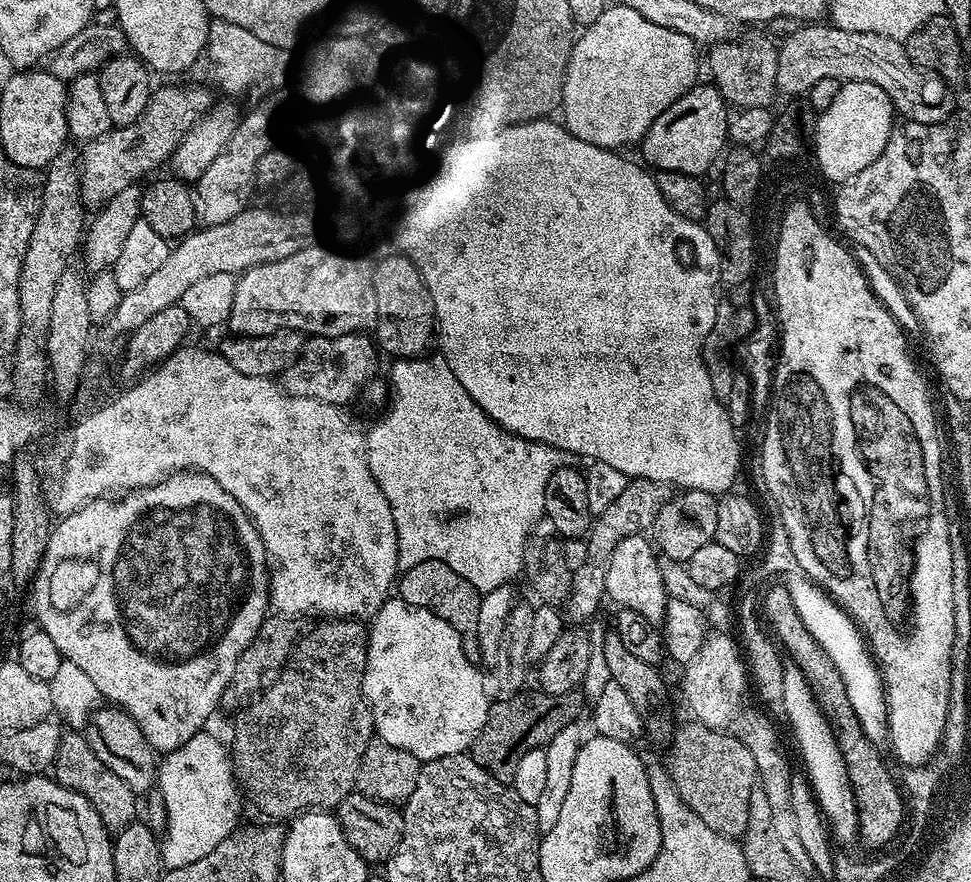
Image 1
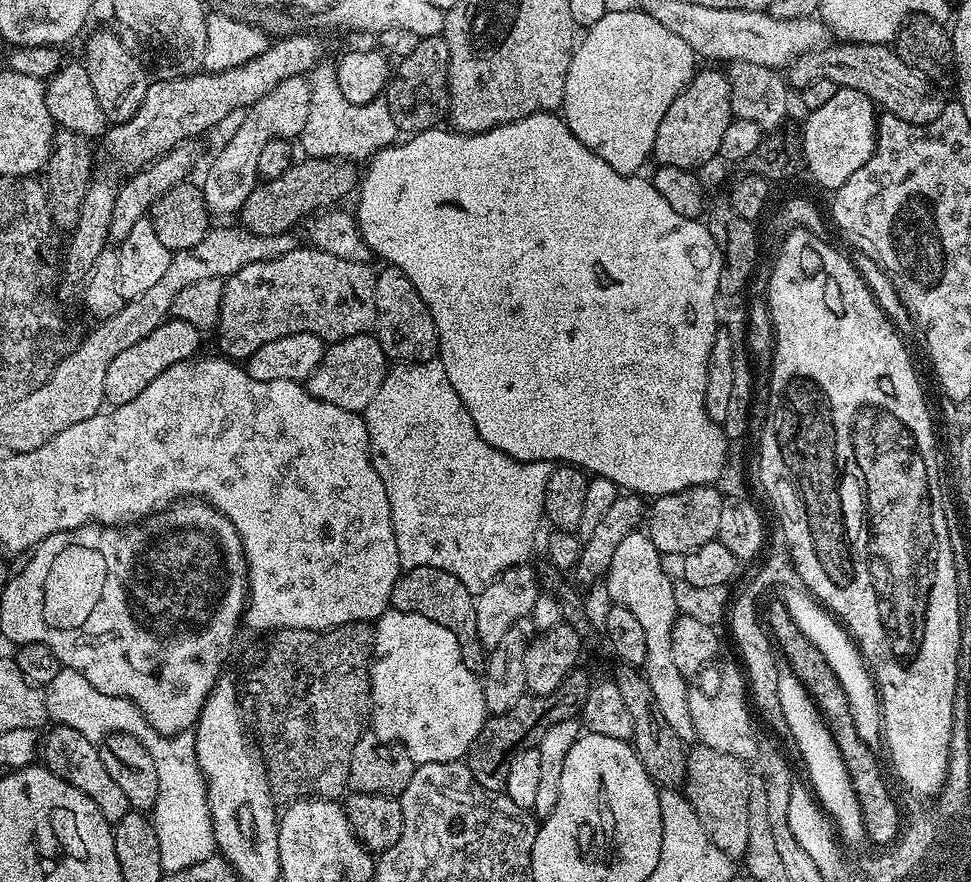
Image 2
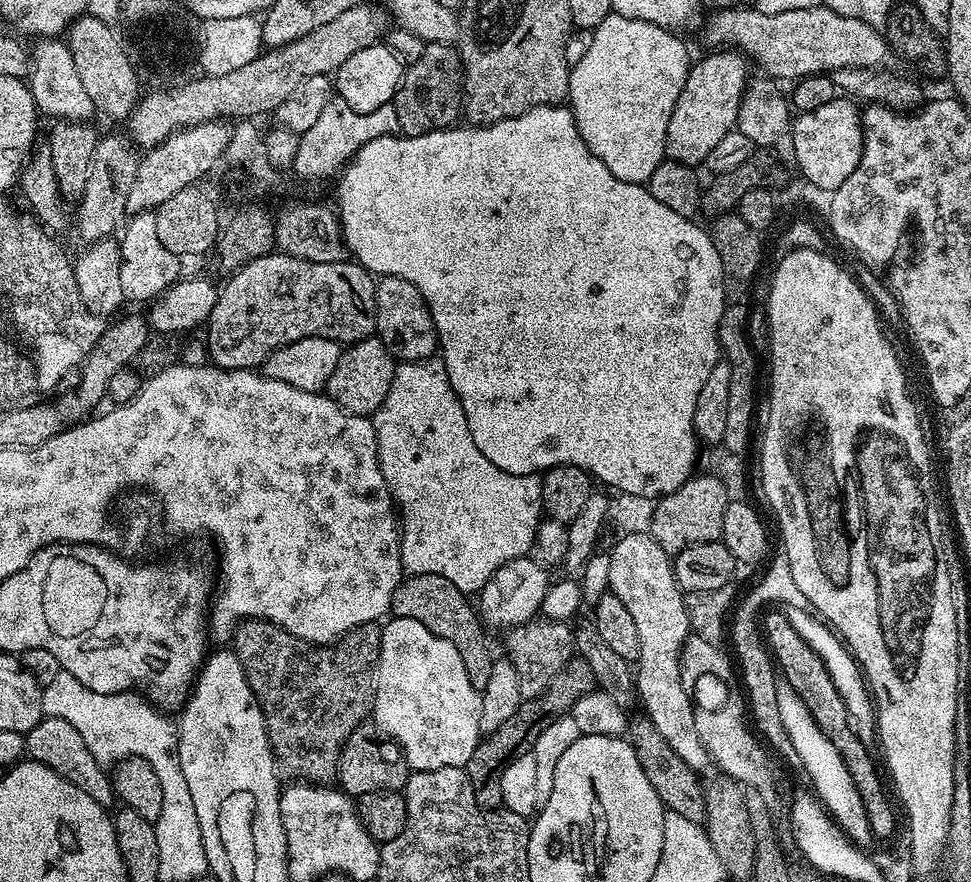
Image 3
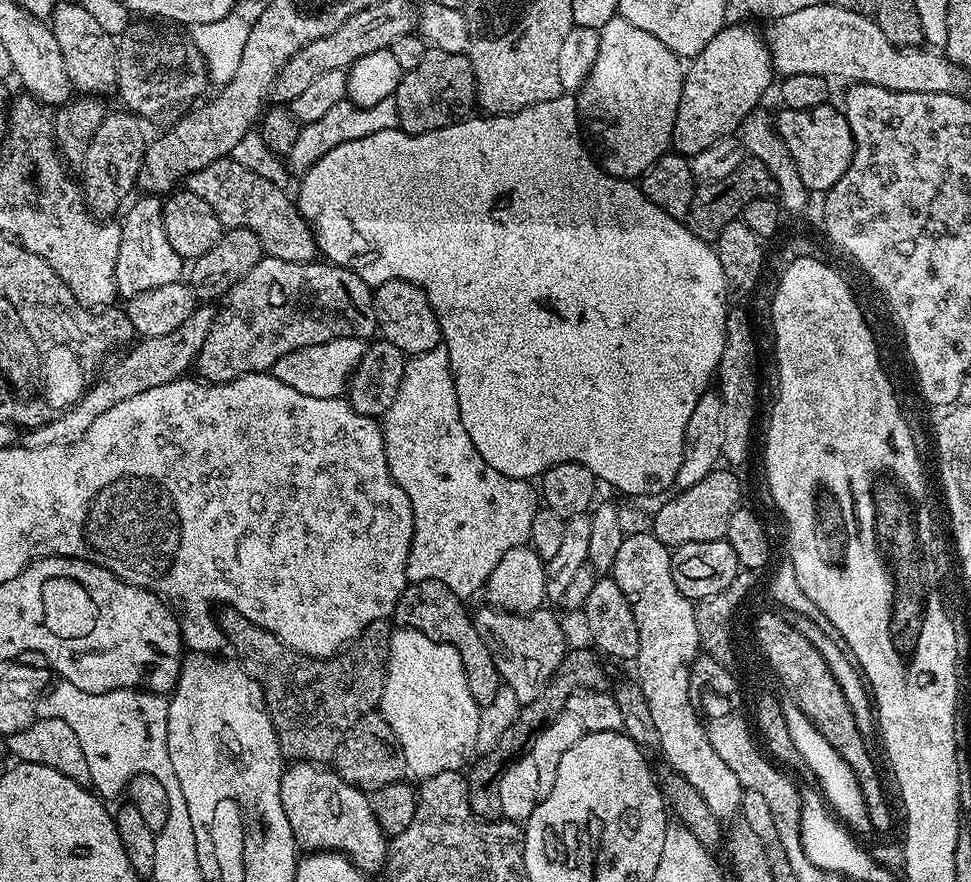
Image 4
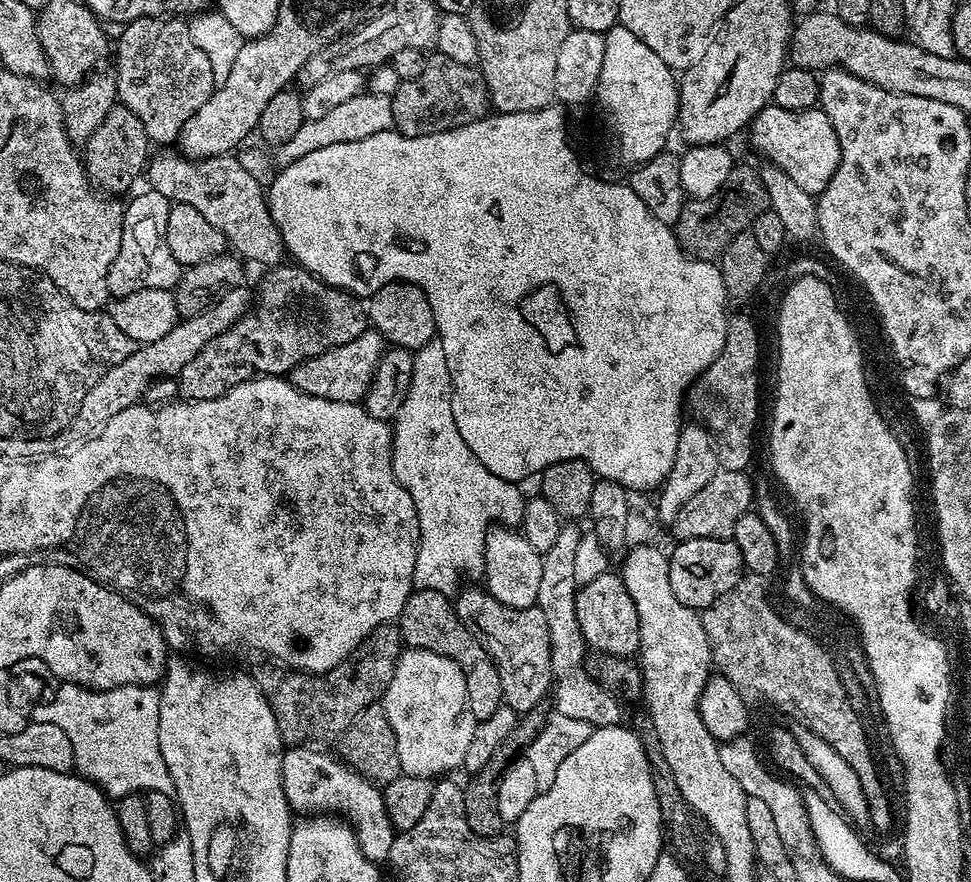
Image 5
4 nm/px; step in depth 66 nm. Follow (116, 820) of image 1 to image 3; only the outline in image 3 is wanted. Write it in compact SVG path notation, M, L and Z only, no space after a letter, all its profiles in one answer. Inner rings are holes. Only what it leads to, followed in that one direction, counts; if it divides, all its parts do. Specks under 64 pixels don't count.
M44 716L35 724L24 736L24 747L26 749L27 759L37 760L39 764L46 765L47 768L53 768L54 771L62 778L66 778L66 782L70 782L74 786L78 786L78 790L82 790L86 794L90 794L90 798L94 798L94 802L108 806L114 800L114 784L108 776L105 767L94 758L94 754L90 754L90 750L86 750L86 742L82 742L78 730L74 730L74 726L70 726L70 722L62 722L62 718L54 718L53 716Z

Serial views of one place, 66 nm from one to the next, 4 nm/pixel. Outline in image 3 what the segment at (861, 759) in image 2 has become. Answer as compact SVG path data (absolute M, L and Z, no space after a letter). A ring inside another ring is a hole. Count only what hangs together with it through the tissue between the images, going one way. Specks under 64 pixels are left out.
M772 610L767 615L770 622L762 622L762 630L770 630L766 642L774 642L774 647L770 651L779 675L788 680L790 686L797 691L798 697L802 698L802 702L810 710L818 729L834 744L838 754L841 755L850 777L858 788L858 794L861 795L873 837L890 835L896 828L896 812L892 809L887 794L884 793L884 784L880 781L879 774L876 773L876 764L872 761L873 753L868 752L866 746L858 742L858 734L854 734L854 726L850 722L846 702L842 702L842 694L838 694L838 686L834 686L834 678L830 678L830 670L826 670L822 658L818 658L818 654L810 650L810 646L801 638L798 630L794 630L794 626L783 611Z

